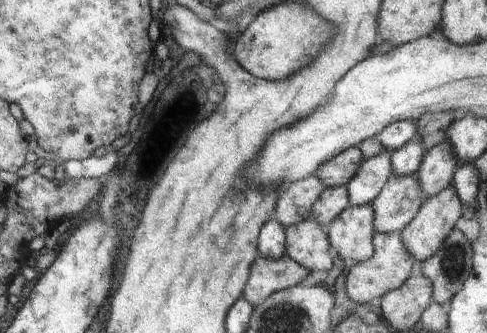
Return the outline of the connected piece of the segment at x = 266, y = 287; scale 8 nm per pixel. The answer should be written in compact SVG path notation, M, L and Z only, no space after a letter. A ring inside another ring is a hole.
M287 253L280 259L258 255L251 265L242 297L250 305L257 306L272 293L298 285L310 272Z

